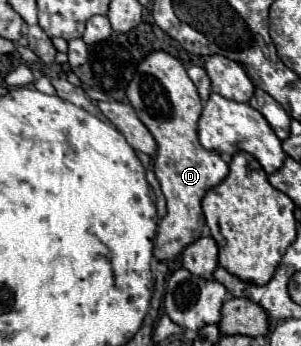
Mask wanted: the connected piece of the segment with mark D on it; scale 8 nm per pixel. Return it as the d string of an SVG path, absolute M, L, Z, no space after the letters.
M166 52L148 54L140 62L126 96L158 144L154 172L162 184L168 212L158 226L154 256L166 264L178 258L184 246L202 238L204 214L200 202L210 188L226 178L228 164L218 152L208 152L198 142L198 118L202 114L202 102L194 82L188 78L184 66L174 56Z

